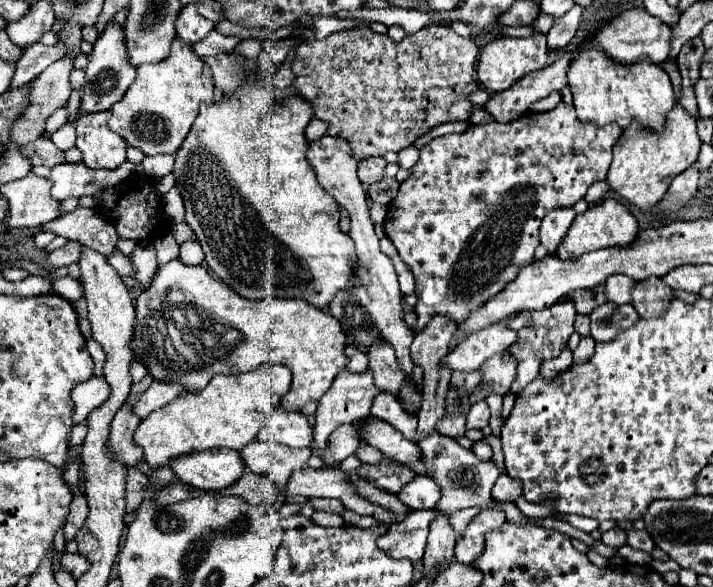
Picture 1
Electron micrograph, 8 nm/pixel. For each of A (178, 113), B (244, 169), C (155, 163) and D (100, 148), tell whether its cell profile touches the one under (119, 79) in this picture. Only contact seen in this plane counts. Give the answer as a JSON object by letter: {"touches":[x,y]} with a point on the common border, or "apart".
{"A":{"touches":[126,89]},"B":"apart","C":"apart","D":{"touches":[94,112]}}

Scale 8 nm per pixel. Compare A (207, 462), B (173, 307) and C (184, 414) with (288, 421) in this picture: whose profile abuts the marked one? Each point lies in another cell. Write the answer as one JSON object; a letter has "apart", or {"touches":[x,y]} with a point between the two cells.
{"A":"apart","B":{"touches":[289,411]},"C":{"touches":[264,421]}}

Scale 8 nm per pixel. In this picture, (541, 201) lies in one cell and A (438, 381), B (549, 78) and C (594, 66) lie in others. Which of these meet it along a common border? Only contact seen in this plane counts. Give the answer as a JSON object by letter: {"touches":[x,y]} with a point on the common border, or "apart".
{"A":{"touches":[435,316]},"B":{"touches":[511,121]},"C":{"touches":[593,122]}}

